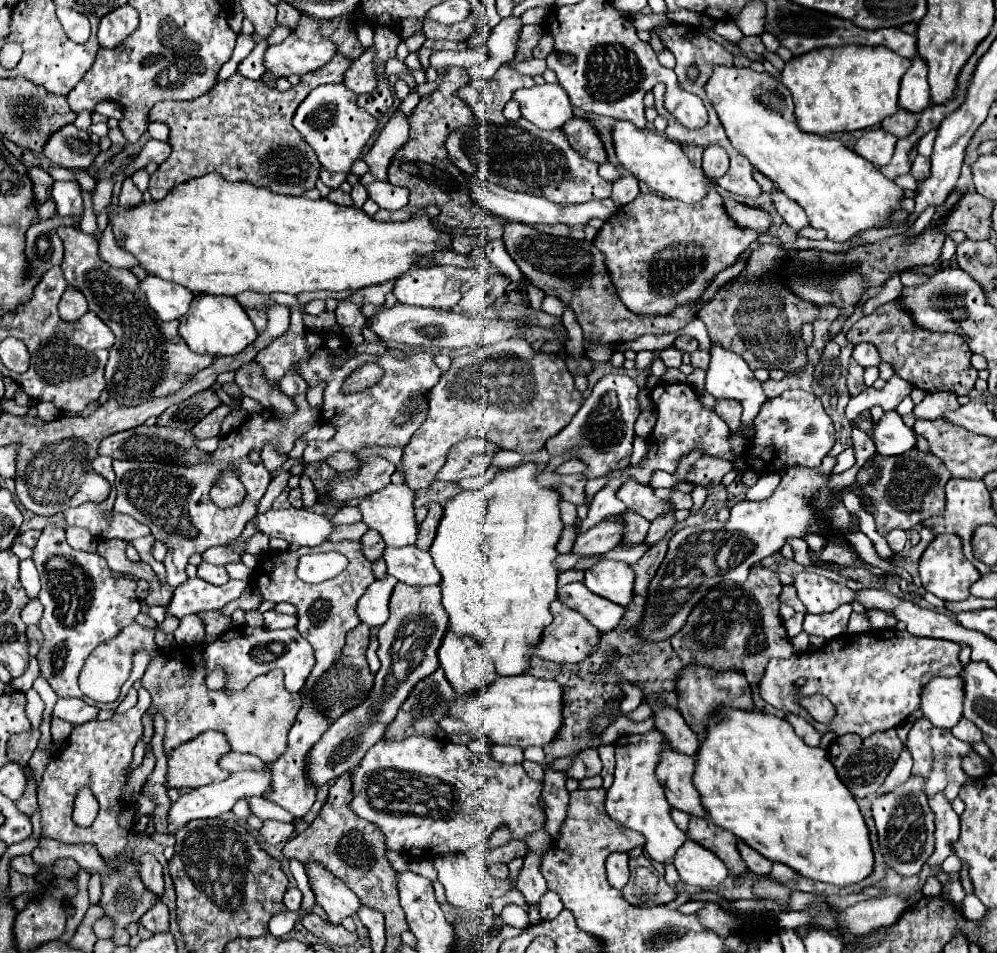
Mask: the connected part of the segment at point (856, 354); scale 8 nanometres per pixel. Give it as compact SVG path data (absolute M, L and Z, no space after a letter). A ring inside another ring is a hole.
M858 343L854 345L854 351L852 351L852 357L862 365L862 367L870 367L870 365L880 365L880 355L878 355L878 349L870 343Z

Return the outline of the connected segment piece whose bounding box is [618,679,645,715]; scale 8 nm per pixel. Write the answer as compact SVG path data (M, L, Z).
M621 679L619 683L619 687L625 693L625 698L620 704L620 711L623 715L625 715L626 713L629 713L630 711L636 709L636 707L638 707L642 703L645 697L638 687L635 687L628 681Z

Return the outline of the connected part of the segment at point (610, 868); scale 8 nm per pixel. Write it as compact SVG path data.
M612 853L606 859L606 875L608 883L616 889L622 889L628 883L630 869L628 869L628 855L626 853Z

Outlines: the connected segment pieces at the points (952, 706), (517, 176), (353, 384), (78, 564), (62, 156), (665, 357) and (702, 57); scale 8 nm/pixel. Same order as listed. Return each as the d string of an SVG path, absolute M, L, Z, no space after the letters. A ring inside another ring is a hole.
M936 677L920 695L920 711L942 729L952 729L962 717L962 679L960 677Z
M500 67L488 87L480 81L470 81L458 91L460 99L474 109L474 123L460 127L448 135L446 149L450 161L466 175L478 175L504 189L536 193L556 203L586 203L612 195L612 183L598 175L598 165L580 157L566 141L560 129L542 131L524 119L508 121L502 115L504 105L516 89L532 87L534 79L514 69Z
M366 363L366 365L360 365L356 371L352 371L346 381L344 381L344 387L342 387L342 393L356 393L356 391L364 391L372 385L378 383L380 375L384 375L382 367L378 363Z
M50 525L42 531L38 545L34 547L32 559L42 579L42 591L38 597L42 597L40 603L44 605L42 615L44 643L36 655L42 675L48 679L58 697L78 697L78 699L82 697L88 705L94 705L98 709L116 709L126 697L128 689L134 685L134 681L142 679L146 667L152 661L152 653L148 651L134 653L132 673L128 681L122 685L120 697L112 703L98 703L82 695L78 687L78 675L82 663L90 655L90 649L96 649L100 643L108 639L114 639L116 635L120 635L124 627L134 623L136 615L140 613L140 601L136 597L138 579L130 575L116 577L114 571L106 565L104 557L100 557L98 553L72 549L66 543L64 529L56 525Z
M64 125L48 137L42 153L54 165L66 169L88 169L88 165L98 155L98 145L86 131L80 131L74 125Z
M668 347L660 351L660 359L664 361L666 367L680 367L682 365L682 353L676 347Z
M668 25L668 27L664 27L664 29L660 29L660 41L662 41L662 45L668 49L668 51L672 51L674 53L674 57L676 57L676 67L674 67L674 71L676 71L676 75L678 75L678 81L680 81L680 85L682 85L682 89L688 89L690 93L694 93L694 95L698 95L702 101L706 101L706 93L704 93L704 81L708 81L708 77L710 77L710 73L712 73L712 65L732 65L732 55L722 47L722 45L718 45L716 41L712 41L712 39L708 39L706 35L702 35L702 33L698 33L698 29L694 29L694 27L690 27L690 25ZM690 67L696 67L698 69L698 77L696 79L688 79L688 69Z

